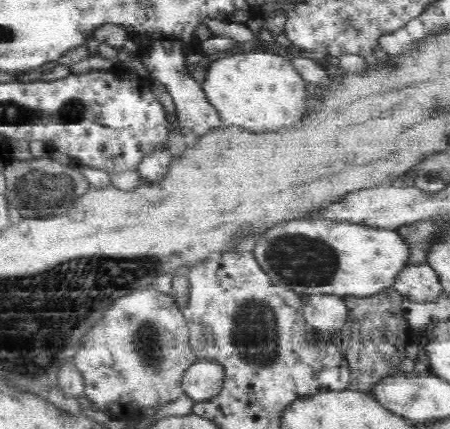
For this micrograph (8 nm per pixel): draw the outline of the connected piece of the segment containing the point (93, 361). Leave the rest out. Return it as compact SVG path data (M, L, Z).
M149 286L115 300L102 318L87 330L73 360L84 382L83 397L91 400L96 410L107 412L111 404L131 410L150 406L156 408L175 401L184 393L182 382L185 370L197 359L190 346L189 323L185 321L183 309L173 295Z

